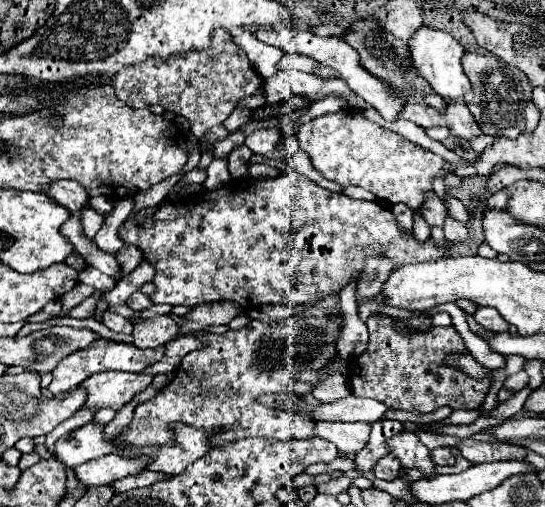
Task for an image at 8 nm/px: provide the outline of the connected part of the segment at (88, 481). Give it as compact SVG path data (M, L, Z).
M109 453L99 459L91 459L83 465L73 467L73 473L75 473L77 481L83 483L85 487L99 487L99 485L109 485L123 477L135 475L139 471L145 471L147 459L149 457L129 459L129 457L123 457L117 453Z

